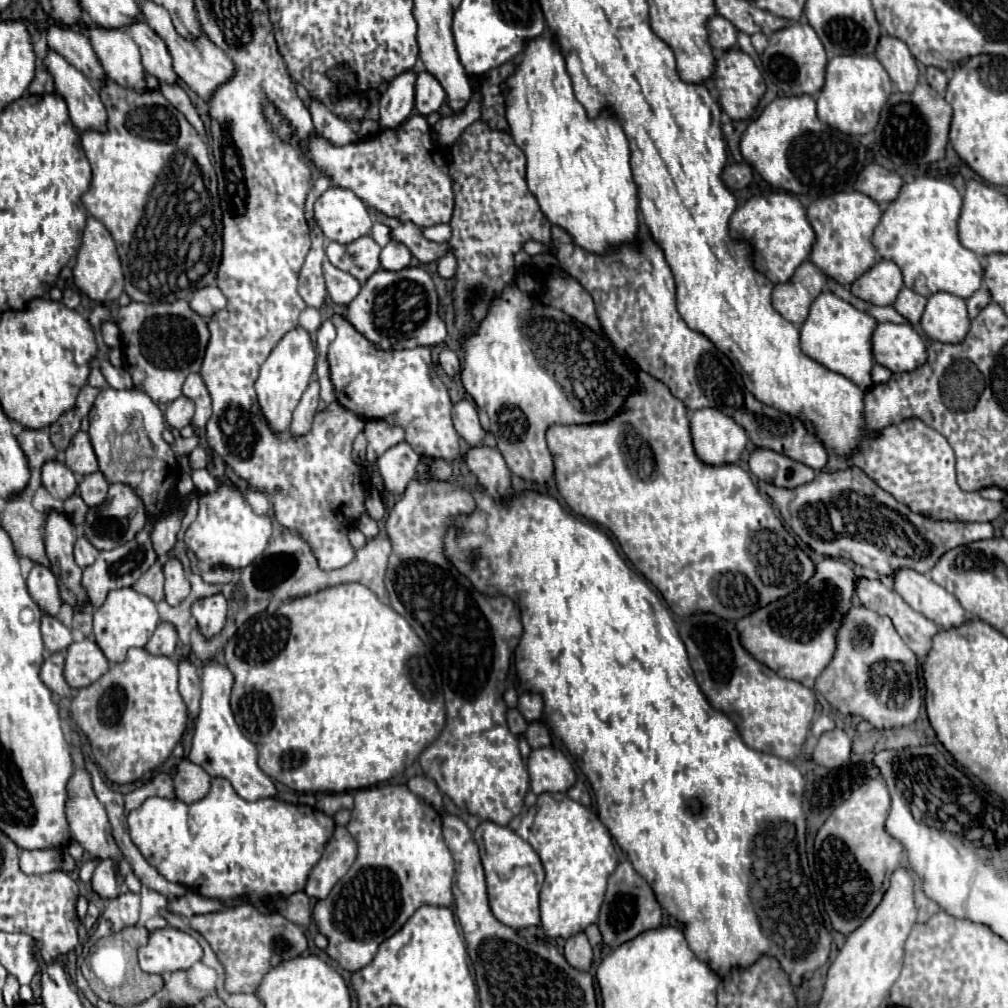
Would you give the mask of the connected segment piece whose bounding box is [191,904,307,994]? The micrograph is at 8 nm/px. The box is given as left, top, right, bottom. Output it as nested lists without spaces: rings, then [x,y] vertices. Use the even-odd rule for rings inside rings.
[[[251,904],[193,916],[191,928],[201,932],[201,936],[217,954],[219,962],[225,968],[225,990],[233,994],[255,992],[269,968],[297,958],[307,950],[307,938],[297,924],[287,922],[287,918],[283,918],[281,914],[261,914]]]

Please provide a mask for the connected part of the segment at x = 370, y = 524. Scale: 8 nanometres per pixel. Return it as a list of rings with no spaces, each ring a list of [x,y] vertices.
[[[359,516],[357,518],[357,528],[365,534],[365,538],[375,538],[377,536],[377,522],[371,518],[371,516]]]

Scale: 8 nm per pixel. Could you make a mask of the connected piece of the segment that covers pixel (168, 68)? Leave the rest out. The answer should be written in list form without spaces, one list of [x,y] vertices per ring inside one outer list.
[[[141,20],[131,24],[127,30],[129,30],[131,38],[137,42],[137,46],[141,48],[141,62],[143,62],[143,68],[147,70],[147,74],[155,76],[163,84],[177,84],[179,76],[173,70],[171,54],[169,54],[165,42]]]

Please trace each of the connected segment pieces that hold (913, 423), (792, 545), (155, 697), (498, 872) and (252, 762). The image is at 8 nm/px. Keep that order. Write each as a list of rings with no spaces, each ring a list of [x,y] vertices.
[[[917,418],[891,424],[875,440],[863,440],[861,450],[851,458],[871,480],[917,514],[931,514],[933,520],[991,522],[1007,508],[1003,502],[985,500],[979,492],[963,492],[955,482],[955,454],[949,442]]]
[[[639,372],[639,388],[639,394],[631,394],[625,402],[623,412],[605,424],[551,426],[547,430],[557,488],[569,508],[605,526],[677,616],[711,612],[735,622],[805,584],[815,574],[815,562],[797,548],[795,538],[759,494],[749,474],[737,464],[703,464],[693,450],[683,402],[645,372]]]
[[[131,648],[127,658],[113,664],[107,674],[87,688],[81,688],[71,702],[71,718],[91,744],[93,760],[99,760],[101,772],[117,784],[137,782],[145,772],[161,768],[171,756],[175,744],[181,742],[187,726],[187,708],[179,694],[179,668],[167,656],[153,656],[143,648]]]
[[[481,822],[479,828],[473,832],[473,838],[479,846],[481,862],[485,868],[489,906],[495,918],[515,930],[539,926],[541,924],[539,890],[545,878],[545,872],[537,852],[513,830],[497,826],[495,822]]]
[[[215,658],[201,662],[199,668],[201,668],[203,698],[201,698],[201,712],[199,712],[195,732],[193,732],[191,752],[187,758],[191,762],[195,762],[197,766],[201,766],[203,770],[207,770],[207,774],[227,778],[231,782],[231,786],[235,786],[235,792],[245,800],[259,800],[259,798],[275,796],[277,788],[275,788],[273,780],[257,766],[255,744],[241,734],[241,730],[233,718],[233,712],[229,706],[233,674],[229,672],[229,668],[225,664],[217,662]]]

